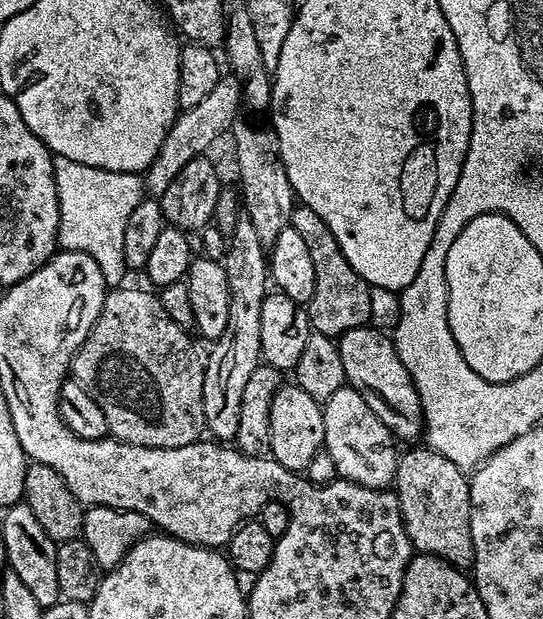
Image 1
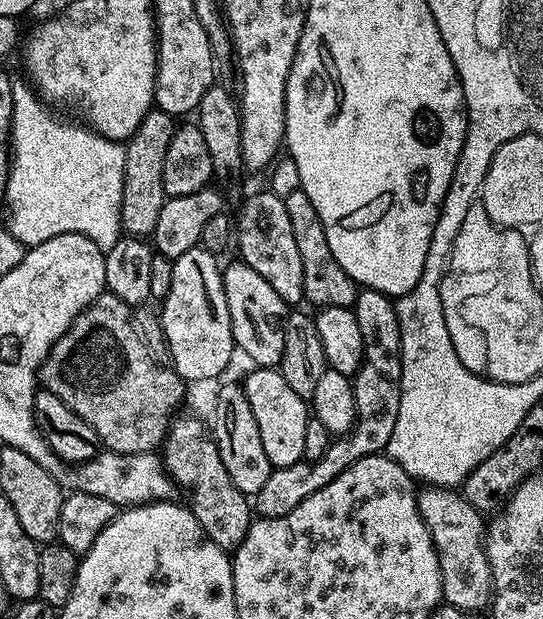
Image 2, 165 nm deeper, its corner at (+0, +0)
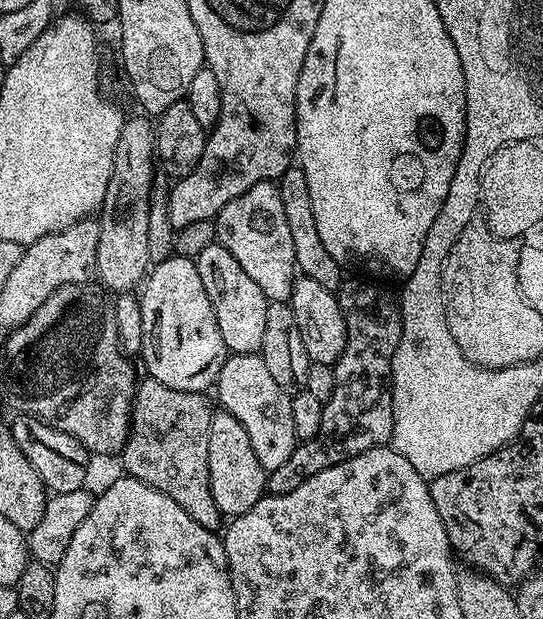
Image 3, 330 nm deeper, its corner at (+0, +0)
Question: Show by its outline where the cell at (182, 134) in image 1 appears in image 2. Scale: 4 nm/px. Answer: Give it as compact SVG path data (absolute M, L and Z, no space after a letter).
M153 110L146 114L146 118L142 118L138 130L134 130L134 134L126 142L120 227L127 235L148 238L151 237L154 226L158 226L158 214L162 214L166 199L162 186L162 162L166 162L166 146L170 146L170 138L177 127L177 121L173 117Z

